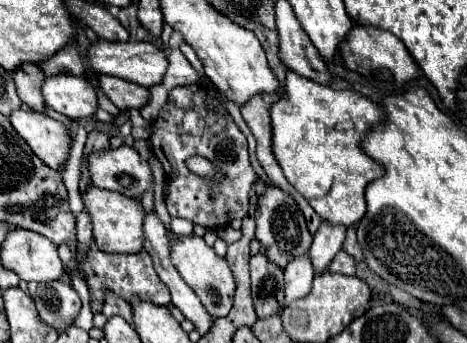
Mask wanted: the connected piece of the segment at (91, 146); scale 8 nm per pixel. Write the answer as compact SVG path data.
M90 131L84 153L88 155L92 151L104 151L104 149L110 149L110 137L106 133L102 133L102 131Z

